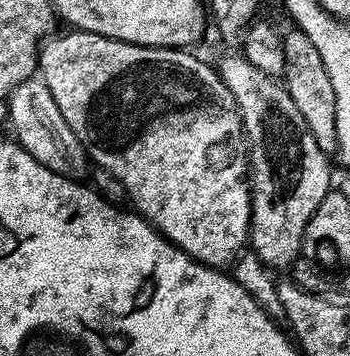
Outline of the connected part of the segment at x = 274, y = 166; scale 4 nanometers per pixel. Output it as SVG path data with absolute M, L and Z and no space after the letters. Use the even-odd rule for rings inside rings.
M243 55L224 58L222 65L220 64L220 76L228 91L235 96L249 145L251 221L248 245L263 264L277 271L292 264L297 259L298 252L303 252L308 223L316 207L320 207L320 203L332 189L331 158L316 143L316 139L312 139L312 131L304 115L300 115L296 103L292 103L292 95L279 78L260 71L260 67L256 67Z

